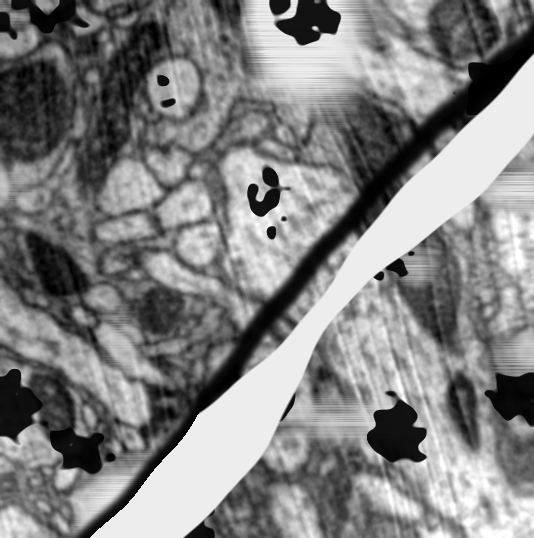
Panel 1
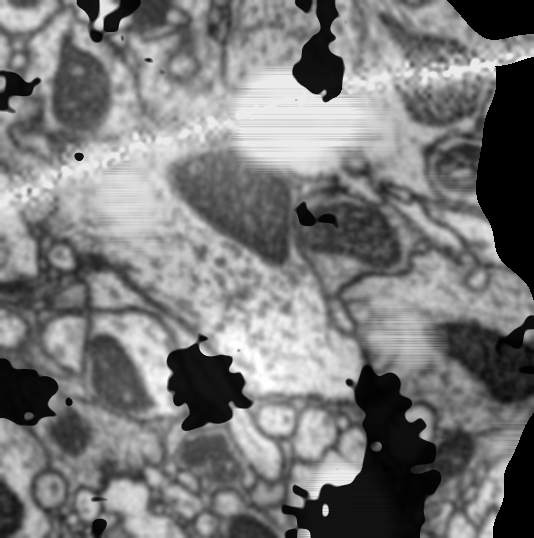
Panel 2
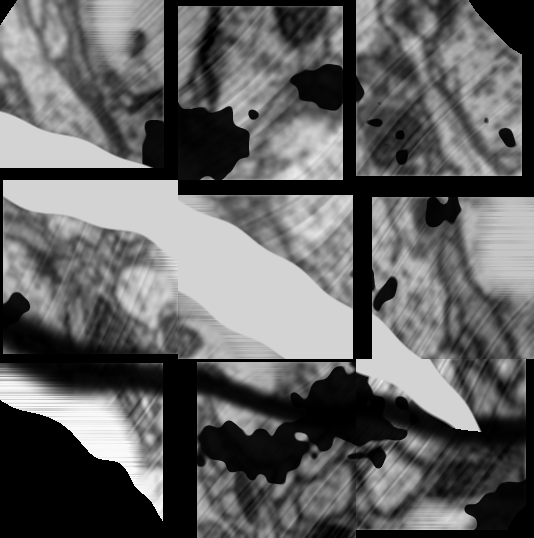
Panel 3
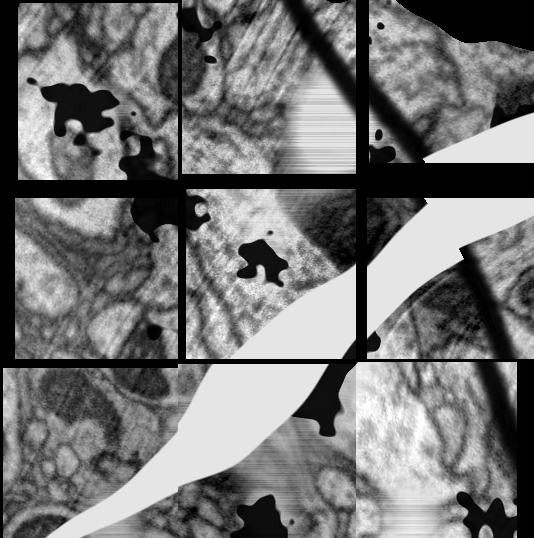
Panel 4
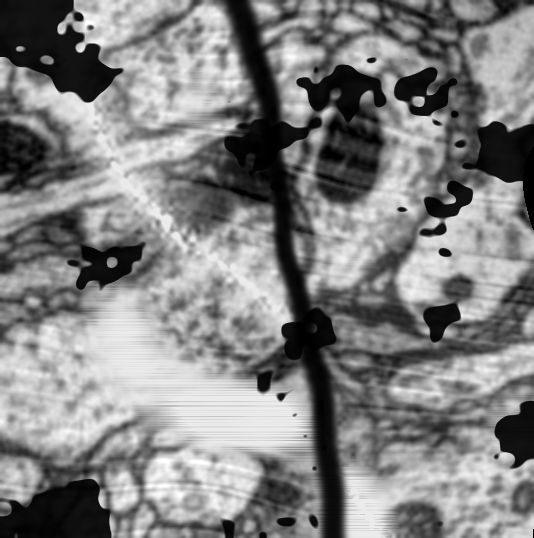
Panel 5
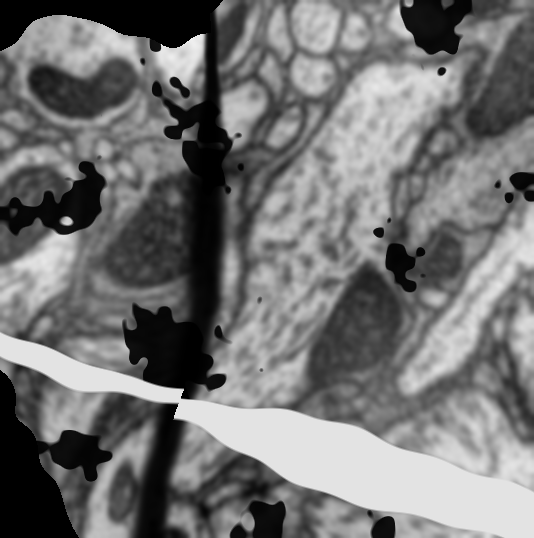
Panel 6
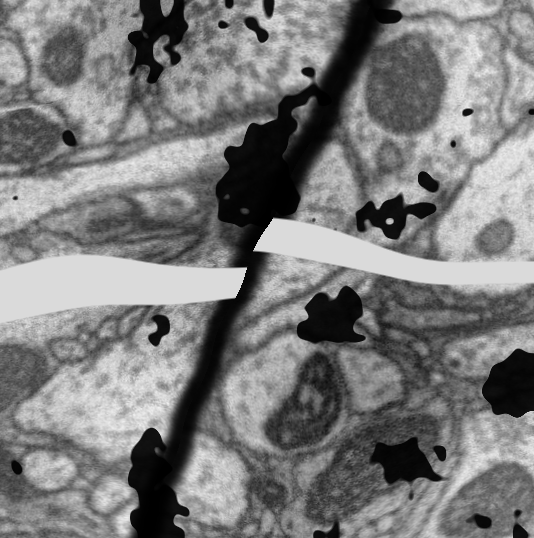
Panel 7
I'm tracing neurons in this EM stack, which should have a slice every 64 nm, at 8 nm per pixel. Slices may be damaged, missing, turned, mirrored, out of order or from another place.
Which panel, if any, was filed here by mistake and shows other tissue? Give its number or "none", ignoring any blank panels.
none

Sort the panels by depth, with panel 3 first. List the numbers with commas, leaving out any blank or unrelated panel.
3, 5, 7, 6, 4, 2, 1

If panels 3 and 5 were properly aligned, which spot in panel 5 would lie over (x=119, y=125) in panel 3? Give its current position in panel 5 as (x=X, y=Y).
(x=417, y=348)

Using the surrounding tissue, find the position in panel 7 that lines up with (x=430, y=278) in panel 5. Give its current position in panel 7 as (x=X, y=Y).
(x=476, y=224)

